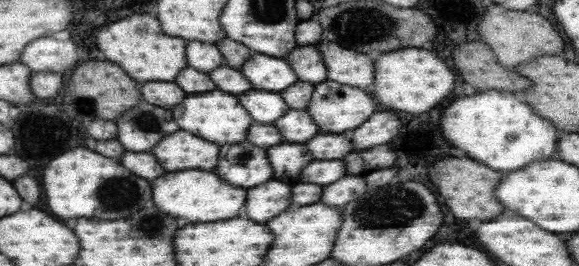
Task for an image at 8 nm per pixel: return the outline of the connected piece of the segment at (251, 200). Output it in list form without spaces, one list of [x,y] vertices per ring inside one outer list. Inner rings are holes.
[[[268,181],[254,187],[246,195],[246,217],[258,223],[266,223],[284,209],[290,207],[290,184],[282,181]]]

